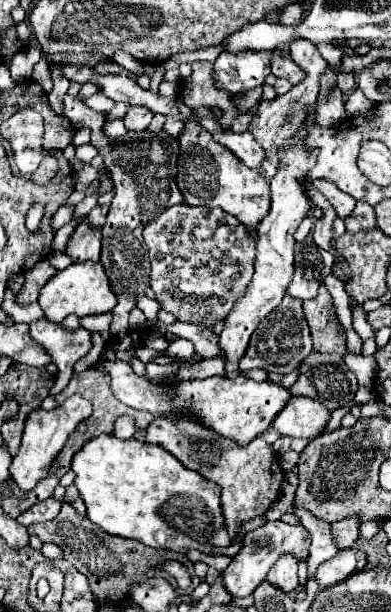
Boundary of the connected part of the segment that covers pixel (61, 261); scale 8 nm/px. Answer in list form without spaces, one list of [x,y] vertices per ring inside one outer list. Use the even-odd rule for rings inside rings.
[[[54,251],[54,253],[50,253],[50,257],[46,257],[46,261],[52,265],[52,267],[56,267],[56,269],[66,269],[72,261],[70,261],[70,257],[66,257],[64,253],[58,253],[58,251]]]

